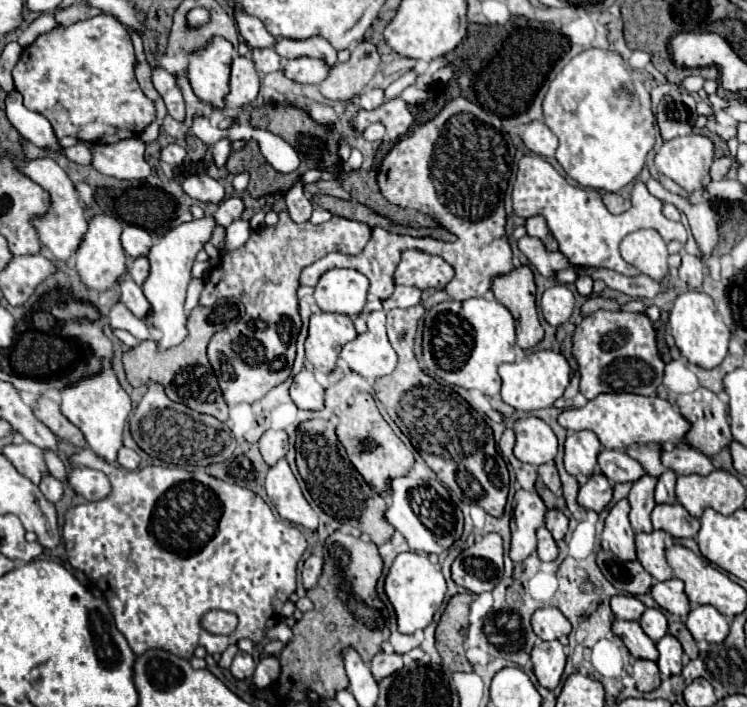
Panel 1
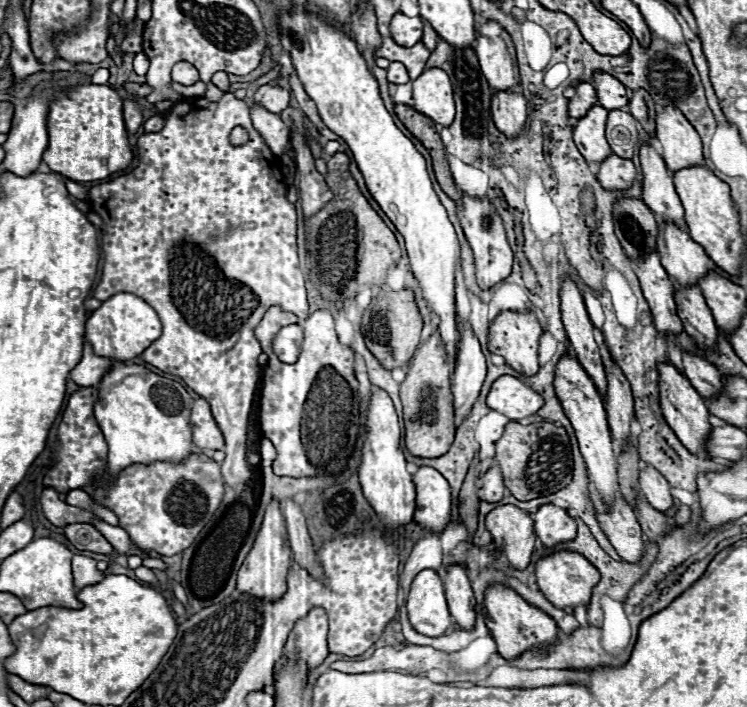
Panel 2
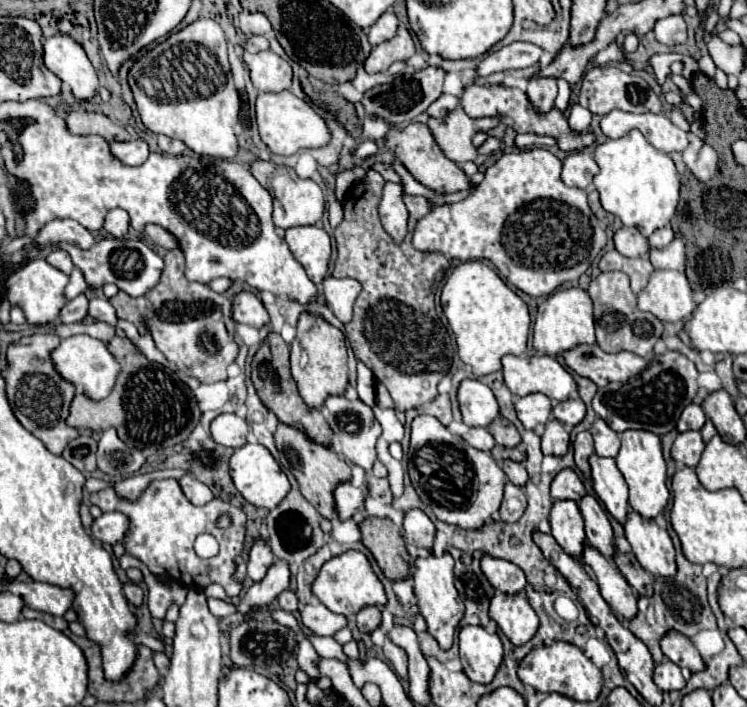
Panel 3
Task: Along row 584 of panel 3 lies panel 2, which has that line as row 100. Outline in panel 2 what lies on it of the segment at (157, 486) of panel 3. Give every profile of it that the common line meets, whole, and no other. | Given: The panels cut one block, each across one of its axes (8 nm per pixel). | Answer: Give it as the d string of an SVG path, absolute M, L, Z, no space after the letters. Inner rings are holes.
M226 92L220 102L208 102L206 98L184 98L182 102L176 102L174 108L166 114L166 124L158 134L144 134L138 138L138 166L120 178L114 178L110 182L104 182L100 186L94 186L90 190L90 202L92 208L100 214L104 220L104 236L102 236L102 252L104 252L104 268L102 268L102 280L94 290L94 298L104 302L106 298L128 292L136 294L144 302L148 302L160 316L162 320L162 336L148 346L142 352L142 360L160 368L166 374L180 376L188 388L192 388L196 394L200 394L204 400L210 402L212 414L226 438L226 460L222 462L222 476L228 486L246 486L252 478L252 470L248 468L246 462L246 434L248 434L248 418L250 418L250 408L254 394L240 394L240 392L256 392L258 380L260 380L260 364L258 356L262 354L260 342L254 336L254 328L260 324L264 312L270 306L280 306L284 312L294 312L298 318L308 318L308 302L306 302L306 288L304 288L304 274L298 270L298 252L296 252L296 210L294 204L286 200L286 182L280 172L280 158L276 158L268 146L262 142L258 132L252 126L250 120L250 108L244 100L238 100L232 92ZM242 126L248 132L248 142L242 146L234 146L230 142L230 132Z

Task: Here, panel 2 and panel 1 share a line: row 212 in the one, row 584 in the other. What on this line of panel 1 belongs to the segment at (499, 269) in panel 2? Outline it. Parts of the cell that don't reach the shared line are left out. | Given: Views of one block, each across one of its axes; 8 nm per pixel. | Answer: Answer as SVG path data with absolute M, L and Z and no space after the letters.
M488 534L474 546L466 548L452 564L452 580L474 592L482 594L494 590L504 574L504 552L502 538Z

